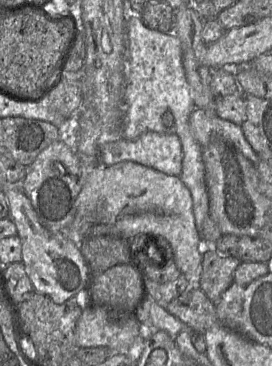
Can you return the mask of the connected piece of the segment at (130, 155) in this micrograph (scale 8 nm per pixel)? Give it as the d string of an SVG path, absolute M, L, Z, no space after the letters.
M146 132L137 139L110 142L100 148L99 163L105 166L130 161L172 176L181 176L183 150L177 134Z

